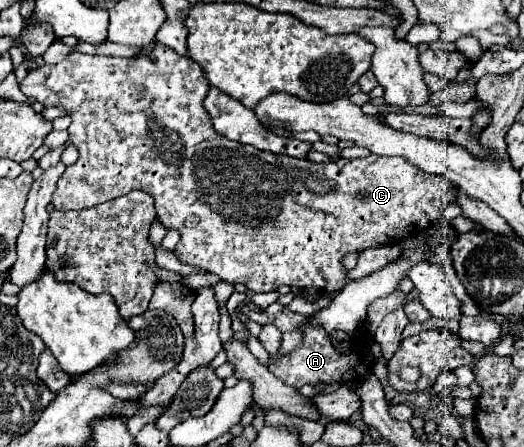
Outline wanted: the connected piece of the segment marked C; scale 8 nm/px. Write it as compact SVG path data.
M157 44L155 50L149 56L139 56L139 58L117 58L117 56L89 56L81 52L73 52L67 62L60 62L55 65L44 64L27 74L27 78L21 82L21 90L27 98L33 98L41 102L43 106L55 106L67 110L67 116L71 116L71 126L67 128L69 132L69 142L79 150L79 160L69 166L63 176L57 180L57 188L53 192L53 206L57 210L81 210L89 206L97 206L101 202L109 202L117 196L129 194L131 190L143 190L153 196L155 208L157 208L157 218L167 226L167 228L177 228L181 232L181 240L175 246L177 254L185 262L193 262L195 266L201 266L203 270L217 274L221 280L231 282L231 284L245 284L247 290L253 292L271 292L277 290L279 286L295 286L295 288L319 288L327 292L339 292L347 284L347 270L343 268L343 258L347 254L359 254L361 250L367 248L377 248L377 246L391 246L397 244L405 238L417 236L421 230L429 228L437 218L441 218L441 212L447 204L455 200L453 194L449 194L451 182L447 178L441 178L437 174L427 174L417 170L413 164L409 164L403 158L385 158L385 156L367 156L367 158L355 158L355 160L329 160L329 162L311 162L311 160L301 160L301 158L289 158L273 152L263 152L253 146L245 146L241 142L233 142L213 130L211 118L203 108L205 94L209 90L209 82L205 82L205 74L201 66L197 66L191 58L177 54L173 48L167 48L163 44Z

